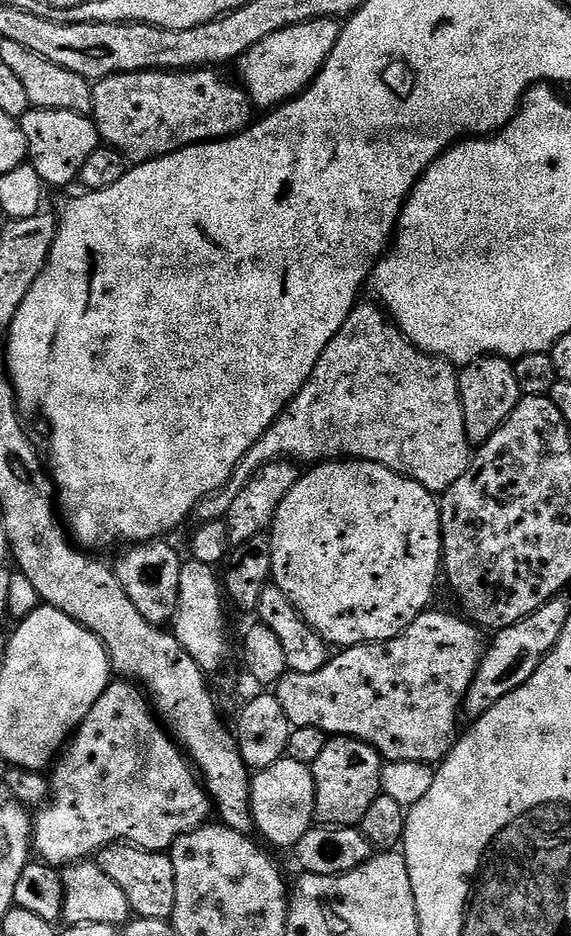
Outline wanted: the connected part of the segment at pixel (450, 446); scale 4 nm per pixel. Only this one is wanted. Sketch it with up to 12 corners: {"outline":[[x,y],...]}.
{"outline":[[357,303],[198,502],[273,462],[365,460],[442,494],[474,452],[457,365]]}

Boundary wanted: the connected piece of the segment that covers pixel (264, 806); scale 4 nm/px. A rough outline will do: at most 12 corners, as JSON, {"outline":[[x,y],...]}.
{"outline":[[285,758],[251,781],[255,831],[295,849],[316,820],[311,767]]}

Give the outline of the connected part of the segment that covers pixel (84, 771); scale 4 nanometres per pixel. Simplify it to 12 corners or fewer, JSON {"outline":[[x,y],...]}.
{"outline":[[120,678],[50,772],[35,855],[167,853],[212,798]]}

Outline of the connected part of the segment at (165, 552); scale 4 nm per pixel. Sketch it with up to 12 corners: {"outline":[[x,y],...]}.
{"outline":[[167,539],[130,544],[114,571],[146,622],[176,615],[182,556]]}

